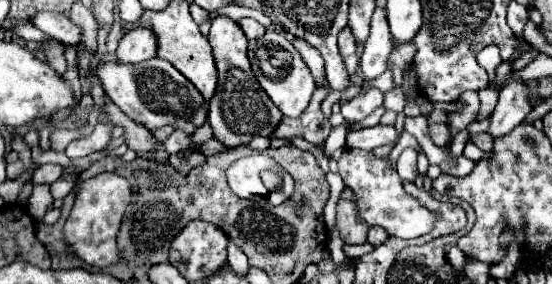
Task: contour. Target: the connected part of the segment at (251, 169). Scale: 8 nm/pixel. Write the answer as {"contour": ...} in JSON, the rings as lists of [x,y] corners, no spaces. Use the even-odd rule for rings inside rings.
{"contour":[[[267,153],[239,159],[225,171],[227,183],[229,183],[231,191],[241,199],[257,201],[261,205],[265,205],[265,203],[279,205],[279,203],[287,201],[293,195],[293,187],[295,187],[293,179],[287,173],[283,173],[281,191],[267,191],[259,177],[259,173],[265,169],[283,171]]]}

